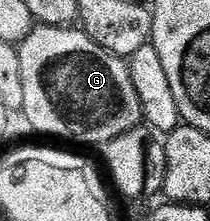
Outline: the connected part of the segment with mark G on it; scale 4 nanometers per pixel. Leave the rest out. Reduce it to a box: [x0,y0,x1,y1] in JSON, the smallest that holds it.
[18,24,144,146]

